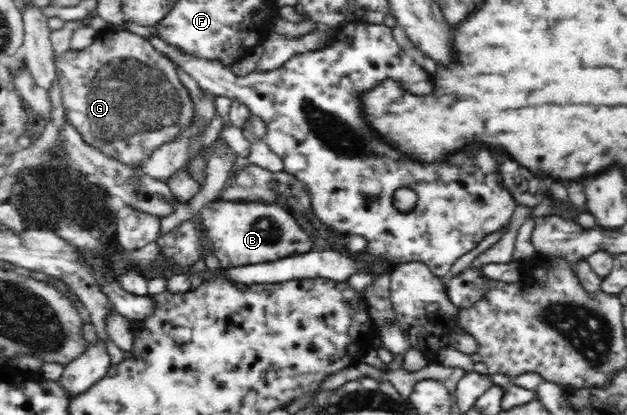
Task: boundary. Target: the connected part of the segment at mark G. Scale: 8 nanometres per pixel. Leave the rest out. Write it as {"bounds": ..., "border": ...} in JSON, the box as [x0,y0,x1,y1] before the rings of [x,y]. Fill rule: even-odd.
{"bounds":[55,26,193,167],"border":[[[125,26],[97,35],[92,45],[84,49],[70,49],[62,55],[55,56],[55,66],[68,122],[82,134],[88,145],[100,151],[106,151],[109,156],[114,156],[122,163],[140,167],[143,160],[158,145],[170,141],[178,130],[182,131],[190,125],[193,117],[192,102],[190,102],[188,90],[179,80],[176,67],[160,52],[156,52],[150,42],[132,33]]]}

